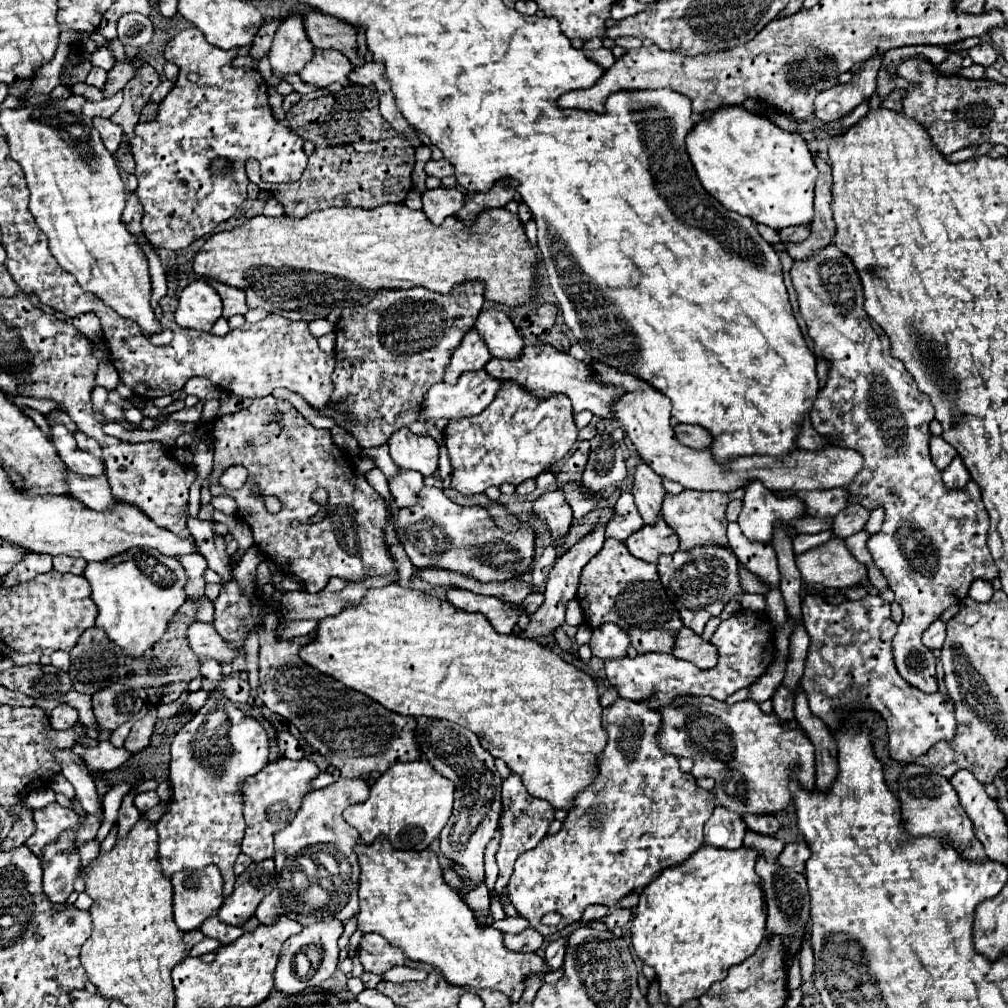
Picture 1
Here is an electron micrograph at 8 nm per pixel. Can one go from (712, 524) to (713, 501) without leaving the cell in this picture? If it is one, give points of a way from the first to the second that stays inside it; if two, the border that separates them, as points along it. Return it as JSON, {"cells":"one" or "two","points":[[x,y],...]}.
{"cells":"one","points":[[710,523]]}

